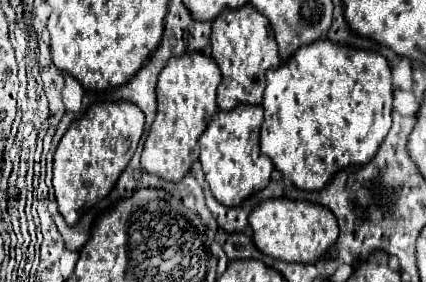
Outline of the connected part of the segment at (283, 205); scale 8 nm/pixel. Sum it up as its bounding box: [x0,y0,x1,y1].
[249,197,339,263]

